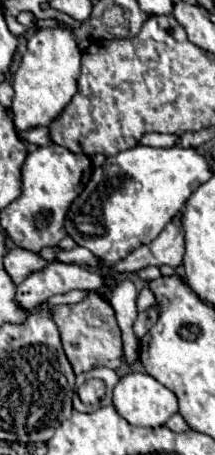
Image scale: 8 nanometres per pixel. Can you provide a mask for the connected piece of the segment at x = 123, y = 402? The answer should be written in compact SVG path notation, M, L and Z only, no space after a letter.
M147 373L125 375L113 391L113 405L121 417L125 417L131 425L139 425L139 427L159 427L179 409L175 393Z

